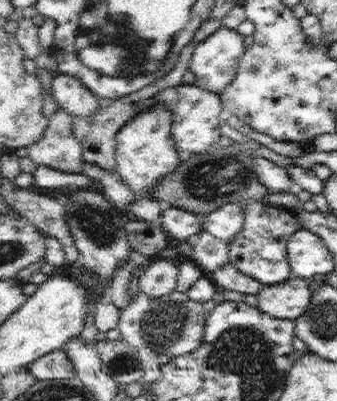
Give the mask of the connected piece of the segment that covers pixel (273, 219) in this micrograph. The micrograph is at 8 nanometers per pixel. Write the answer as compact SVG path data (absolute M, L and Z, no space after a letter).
M263 200L244 205L246 208L245 226L230 245L230 262L245 274L252 276L262 285L272 285L291 278L291 263L288 261L288 242L293 233L299 232L299 219L295 211L287 207L276 207Z

